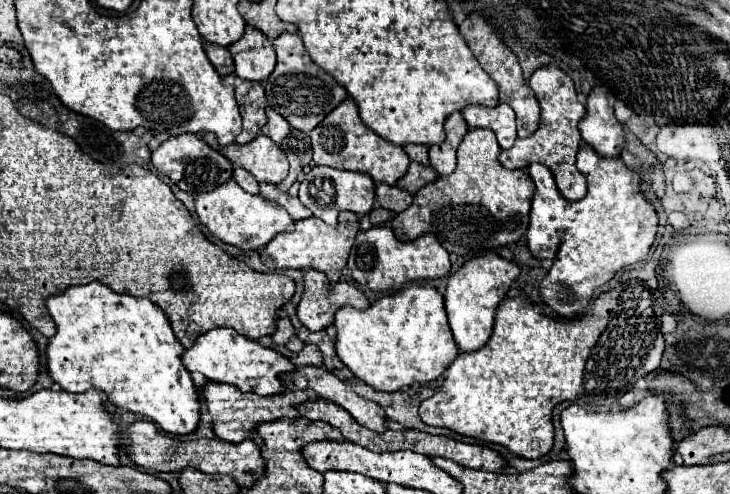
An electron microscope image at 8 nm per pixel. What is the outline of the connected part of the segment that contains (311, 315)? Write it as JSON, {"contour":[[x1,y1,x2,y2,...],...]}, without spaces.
{"contour":[[309,269,305,273,305,291,297,305,297,319,309,331,321,331,333,323,333,315,339,307,351,305,355,309,367,309,367,297,347,281,339,281,331,285,331,281,315,271]]}

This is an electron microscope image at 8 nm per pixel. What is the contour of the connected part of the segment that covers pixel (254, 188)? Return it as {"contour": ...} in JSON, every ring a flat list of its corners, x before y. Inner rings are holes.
{"contour":[[235,167,233,179,235,179,247,193,257,193,257,191,259,191,259,183,255,181,255,177,253,177,249,171,241,169,241,167]]}

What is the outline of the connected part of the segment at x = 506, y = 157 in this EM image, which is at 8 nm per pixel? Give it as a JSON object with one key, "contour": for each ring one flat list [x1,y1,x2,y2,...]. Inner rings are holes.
{"contour":[[553,65,537,69,529,79,529,87,533,89,541,105,541,125,531,137,517,139,511,149,501,151,499,161,505,169,523,169,523,167,529,167,531,163,541,163,551,169,557,181,559,193,567,201,579,201,585,197,585,191,587,191,585,177,575,167,575,155,581,145,581,135,577,125,585,117,585,107,577,101,577,93,575,93,575,85,571,77]]}

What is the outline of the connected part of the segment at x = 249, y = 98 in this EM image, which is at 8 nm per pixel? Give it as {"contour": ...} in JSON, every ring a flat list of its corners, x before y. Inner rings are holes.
{"contour":[[227,75,223,77,223,83,231,83,235,87,235,95,237,95,237,103,241,107,241,117,243,117,243,131,237,135,235,143,245,145,251,139,255,139,261,131,261,127,267,123,265,117,265,91,259,83,251,83,251,81,243,81,237,75]]}

